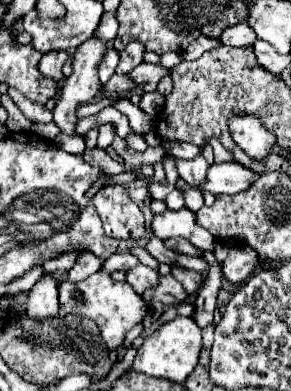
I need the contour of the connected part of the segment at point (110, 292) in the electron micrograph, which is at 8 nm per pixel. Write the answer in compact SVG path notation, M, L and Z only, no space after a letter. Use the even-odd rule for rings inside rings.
M96 272L82 282L70 282L66 278L58 286L58 294L60 294L60 316L82 314L92 318L98 324L102 338L110 350L118 348L124 342L128 330L132 330L148 314L148 306L140 296L136 296L136 292L132 292L132 286L128 282L112 280L112 276L106 272Z

